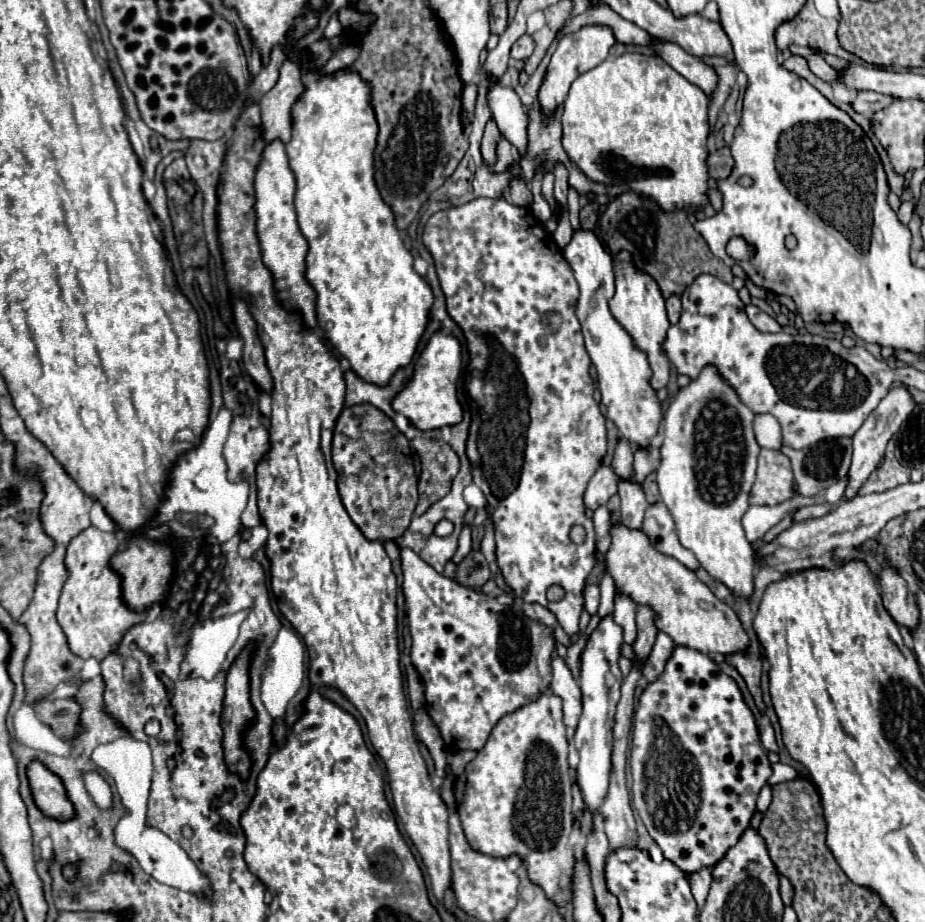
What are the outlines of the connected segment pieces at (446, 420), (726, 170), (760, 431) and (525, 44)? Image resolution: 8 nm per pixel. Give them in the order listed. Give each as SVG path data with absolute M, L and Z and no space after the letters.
M434 333L420 353L418 361L414 363L412 377L404 385L404 389L392 399L392 409L402 413L414 427L428 431L440 429L444 425L456 425L462 421L462 407L456 399L456 381L460 375L462 357L460 357L460 343L452 335Z
M722 147L722 149L712 151L712 153L708 155L708 161L706 161L706 163L708 163L708 175L710 175L712 179L718 179L720 175L722 175L722 177L730 175L730 171L732 171L732 167L734 167L734 159L732 159L728 147Z
M756 415L754 417L754 433L760 447L766 449L780 449L782 447L782 433L780 423L772 415Z
M522 35L514 43L510 55L512 55L512 59L528 59L532 55L532 51L534 51L534 39L530 35Z

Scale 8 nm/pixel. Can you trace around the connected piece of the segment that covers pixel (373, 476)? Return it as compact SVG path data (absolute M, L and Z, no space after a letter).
M368 403L344 407L334 427L332 461L338 471L342 503L364 537L388 541L402 537L418 501L418 477L408 439L394 421Z

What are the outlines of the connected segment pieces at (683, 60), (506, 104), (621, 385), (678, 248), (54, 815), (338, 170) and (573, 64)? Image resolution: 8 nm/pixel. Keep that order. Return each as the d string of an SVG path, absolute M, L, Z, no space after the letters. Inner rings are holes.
M656 39L652 43L652 49L672 67L676 69L680 75L684 75L690 83L698 85L706 95L710 95L710 87L714 87L714 83L718 81L716 73L712 67L704 65L700 61L700 57L694 57L686 51L682 51L682 47L678 47L676 43L662 43L660 39Z
M492 83L488 103L502 137L512 143L512 147L518 151L520 157L526 157L528 115L522 109L522 103L514 93L514 89L504 87L502 83Z
M578 229L574 231L570 243L564 247L564 257L574 271L580 287L580 297L576 303L576 315L582 323L582 333L586 339L586 351L598 371L598 389L602 395L602 405L606 405L606 417L612 419L622 437L626 437L636 447L648 447L656 437L662 423L662 403L650 385L652 371L646 361L646 353L636 347L628 331L612 317L608 309L608 299L614 295L614 273L612 257L594 235L594 231Z
M634 191L622 193L612 203L608 203L606 211L598 221L596 233L610 253L618 253L620 249L630 251L638 267L642 267L642 271L646 271L658 281L664 297L680 295L702 273L710 273L720 281L732 283L730 267L726 267L718 257L712 255L702 235L694 231L686 211L664 211L652 199L644 199ZM662 261L664 261L664 283L662 283Z
M34 759L26 767L26 775L34 803L42 815L58 821L68 821L74 817L74 805L70 803L66 787L56 773L52 773L42 761Z
M290 47L286 57L298 65L304 85L304 91L292 105L292 139L286 143L286 153L296 175L296 215L300 231L308 241L304 277L316 293L318 327L334 351L346 357L362 379L386 385L398 367L412 361L434 297L426 279L414 271L414 257L400 239L394 213L380 197L374 181L378 123L372 109L372 89L356 71L340 69L324 75L322 69L314 67L314 55L306 47Z
M602 25L582 27L580 31L562 37L556 53L552 55L552 61L550 61L550 67L548 67L548 73L546 73L546 79L544 79L544 83L540 87L540 95L538 95L544 115L550 115L558 105L562 105L562 101L568 95L570 85L580 75L580 71L586 73L586 71L594 69L598 63L602 63L606 59L606 55L608 55L608 49L614 43L616 43L616 39L614 39L610 27L602 27Z

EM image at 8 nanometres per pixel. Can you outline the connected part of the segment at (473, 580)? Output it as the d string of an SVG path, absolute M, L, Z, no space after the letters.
M470 551L470 555L458 563L456 581L464 587L480 587L490 579L490 569L480 551Z

